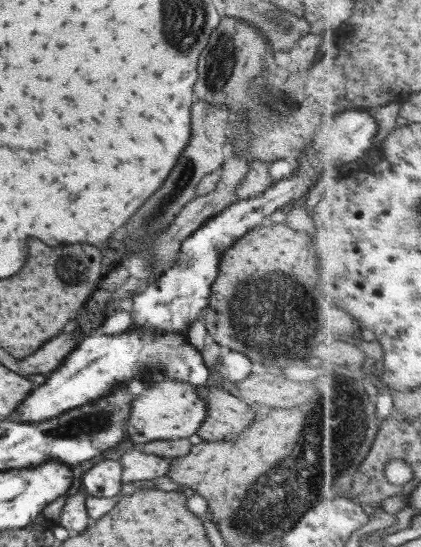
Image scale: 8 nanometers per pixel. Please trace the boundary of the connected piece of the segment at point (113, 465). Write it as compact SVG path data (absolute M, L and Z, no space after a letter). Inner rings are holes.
M118 458L104 459L94 464L82 477L83 488L90 496L110 498L122 488L122 465Z

